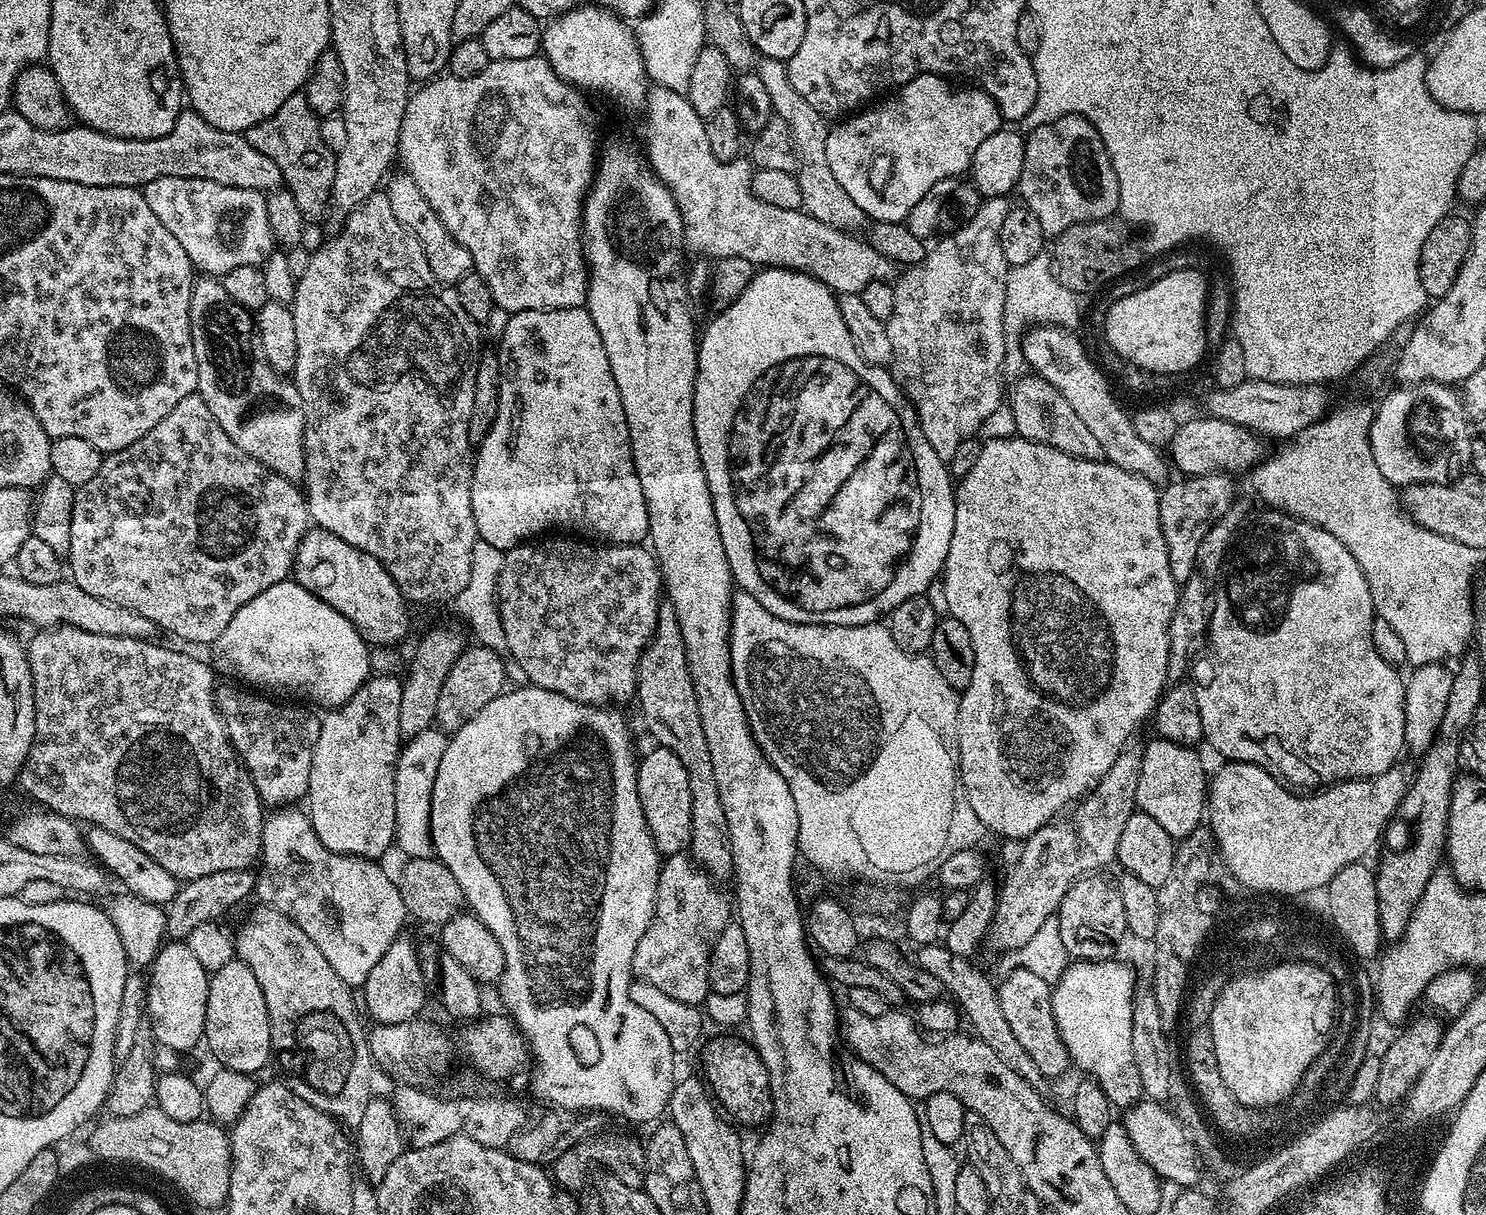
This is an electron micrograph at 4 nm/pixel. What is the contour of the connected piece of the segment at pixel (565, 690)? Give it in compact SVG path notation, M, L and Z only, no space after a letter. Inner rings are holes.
M576 538L560 539L564 540L548 540L545 542L545 544L536 544L540 542L525 542L523 544L517 544L514 548L507 549L507 551L503 553L504 565L501 568L500 576L497 578L496 599L499 603L502 629L505 630L506 638L508 639L507 655L511 657L511 659L516 660L518 665L522 666L526 672L526 678L528 679L529 685L535 686L537 688L545 688L554 694L562 694L566 698L570 698L579 704L595 704L597 706L624 706L620 704L626 703L628 699L631 701L636 695L636 671L640 665L640 655L643 654L645 646L647 646L647 644L650 642L650 638L656 629L656 618L662 603L662 577L660 575L660 565L656 563L655 555L653 555L653 553L649 551L647 547L641 546L640 544L606 544L603 542L581 542Z

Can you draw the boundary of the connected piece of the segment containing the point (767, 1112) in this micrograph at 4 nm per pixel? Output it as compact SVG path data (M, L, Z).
M732 1036L714 1037L701 1050L700 1064L704 1067L705 1077L703 1076L703 1079L706 1084L706 1079L708 1079L709 1085L707 1084L707 1087L714 1097L715 1103L737 1125L745 1124L748 1128L758 1127L757 1129L759 1129L761 1126L767 1125L772 1114L770 1078L762 1058L756 1053L755 1047L747 1039L744 1040L735 1040Z

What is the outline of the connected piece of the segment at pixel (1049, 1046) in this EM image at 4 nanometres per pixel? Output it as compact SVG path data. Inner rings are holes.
M1019 966L1013 968L1013 972L998 984L1002 1015L1010 1024L1010 1030L1014 1030L1014 1038L1018 1038L1022 1050L1026 1050L1030 1058L1034 1058L1034 1066L1038 1066L1043 1076L1046 1078L1060 1076L1067 1068L1070 1068L1070 1061L1058 1026L1054 1022L1053 989L1049 981L1038 978L1038 974L1030 974L1030 970Z

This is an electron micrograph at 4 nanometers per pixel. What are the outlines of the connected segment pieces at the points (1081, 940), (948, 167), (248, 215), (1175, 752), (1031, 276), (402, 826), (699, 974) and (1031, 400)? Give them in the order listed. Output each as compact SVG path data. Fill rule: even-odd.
M1089 874L1076 880L1074 886L1060 903L1060 929L1062 946L1066 946L1069 957L1078 960L1111 960L1117 955L1116 944L1129 935L1125 907L1117 885L1108 881L1104 874Z
M915 76L909 84L905 84L903 88L895 93L893 100L888 100L885 104L877 103L877 108L869 107L867 110L857 111L855 114L849 115L847 118L841 119L837 126L829 127L828 137L826 138L826 150L832 157L832 169L834 170L834 178L838 178L838 182L844 185L846 194L854 203L856 203L865 217L878 218L882 223L898 223L907 221L910 210L914 210L914 206L918 206L918 202L925 197L926 192L930 190L936 182L941 182L948 177L963 177L972 167L972 155L974 150L978 150L978 146L988 136L990 129L995 130L1001 127L1002 117L996 103L990 99L983 90L971 90L967 92L964 88L951 88L949 81L943 76Z
M163 176L154 178L154 182L144 185L146 202L150 202L150 210L158 217L158 222L178 238L182 250L192 260L193 269L202 271L212 278L223 278L230 270L238 266L260 266L274 250L270 218L266 214L265 193L222 186L218 182L210 182L202 178L178 178L177 176Z
M1152 738L1140 756L1140 773L1136 791L1136 807L1150 814L1166 834L1183 838L1201 827L1206 816L1209 773L1204 773L1204 760L1195 747Z
M1041 254L1031 258L1030 262L1025 262L1016 267L1009 267L1006 278L1006 302L1004 303L1004 335L1005 337L1023 337L1025 331L1033 326L1042 324L1054 324L1058 328L1075 329L1076 323L1080 320L1080 304L1077 293L1071 292L1057 278L1054 265L1047 255Z
M433 726L424 733L409 739L401 747L400 757L396 759L396 777L394 778L394 818L396 819L395 847L401 848L408 858L415 858L419 852L429 857L432 851L432 831L430 830L430 802L434 790L434 778L438 774L438 762L446 750L449 737Z
M677 854L661 863L652 927L642 934L632 959L632 970L637 977L651 981L678 1002L695 1006L705 1003L710 993L708 959L712 944L734 916L733 905L720 888L723 887L691 855ZM684 924L689 924L688 933L684 944L679 944L680 936L676 932L682 931Z
M1035 374L1027 375L1021 375L1021 380L1010 388L1010 407L1014 414L1016 435L1024 440L1057 448L1066 454L1077 456L1080 460L1100 460L1104 450L1102 446L1098 446L1098 438L1094 438L1094 434L1090 434L1090 430L1083 424L1082 418L1074 414L1070 402L1066 402L1066 398L1062 398L1062 394L1058 394L1058 390L1050 386L1050 382Z

